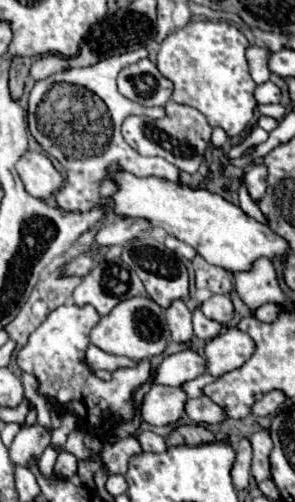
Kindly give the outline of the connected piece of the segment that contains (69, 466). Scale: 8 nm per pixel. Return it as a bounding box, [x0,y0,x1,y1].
[55,450,77,478]

